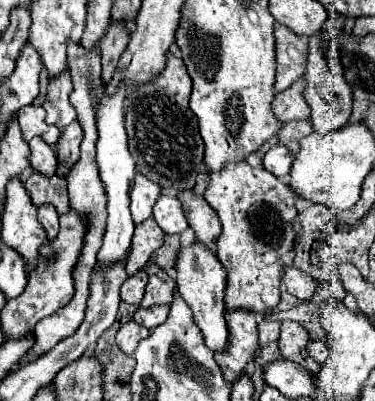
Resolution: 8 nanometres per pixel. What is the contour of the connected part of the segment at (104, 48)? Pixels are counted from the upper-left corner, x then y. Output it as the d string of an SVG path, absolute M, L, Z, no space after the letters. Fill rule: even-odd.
M113 23L107 31L107 37L101 39L99 51L101 51L101 63L103 63L103 81L109 83L113 73L117 71L119 59L129 43L129 27Z

